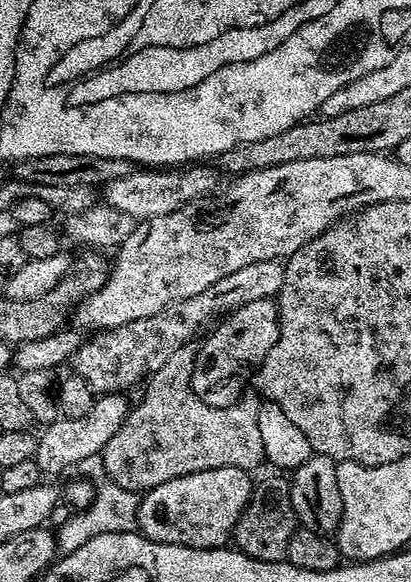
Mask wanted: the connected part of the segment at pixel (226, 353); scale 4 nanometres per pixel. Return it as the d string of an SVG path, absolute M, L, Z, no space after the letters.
M272 297L255 299L246 305L240 305L239 308L232 310L224 319L216 322L217 330L206 339L201 345L201 350L197 349L195 360L192 364L191 388L193 394L201 400L201 403L211 407L226 409L239 395L239 391L252 369L260 365L262 358L265 357L269 346L277 338L277 303Z

